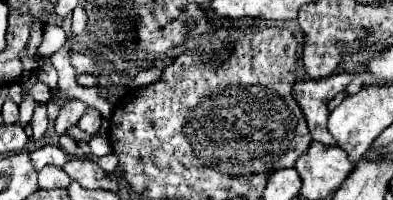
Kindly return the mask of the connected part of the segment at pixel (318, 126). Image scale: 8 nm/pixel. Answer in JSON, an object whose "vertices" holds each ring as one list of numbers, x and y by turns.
{"vertices":[[332,75,326,79,310,79,310,81,300,81,294,85,292,95,296,99,296,103,300,105,306,121,308,121,308,129,312,133,314,141,320,141,324,145,334,145,334,139,326,127,328,123,328,103,332,101,332,97,340,91,344,91,344,87,348,87,348,83,352,81,354,75]]}

